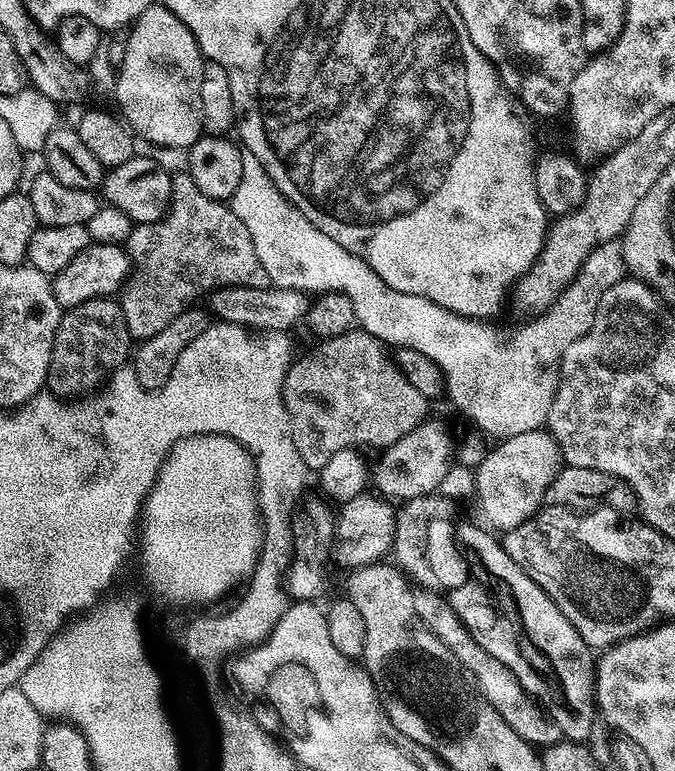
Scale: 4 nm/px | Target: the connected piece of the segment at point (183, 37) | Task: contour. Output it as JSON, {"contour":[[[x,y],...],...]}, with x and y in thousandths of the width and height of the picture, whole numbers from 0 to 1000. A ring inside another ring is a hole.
{"contour":[[[227,3],[188,38],[190,53],[184,57],[184,74],[176,74],[172,96],[172,130],[182,154],[199,167],[209,183],[221,182],[237,192],[268,192],[277,195],[304,175],[299,153],[299,91],[302,71],[287,44],[240,3]]]}

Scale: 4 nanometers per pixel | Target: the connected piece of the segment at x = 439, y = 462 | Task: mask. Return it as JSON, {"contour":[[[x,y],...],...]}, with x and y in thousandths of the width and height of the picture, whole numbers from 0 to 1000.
{"contour":[[[630,547],[590,573],[567,582],[548,607],[548,628],[556,642],[575,651],[600,651],[613,646],[639,645],[673,602],[673,573],[652,553]]]}

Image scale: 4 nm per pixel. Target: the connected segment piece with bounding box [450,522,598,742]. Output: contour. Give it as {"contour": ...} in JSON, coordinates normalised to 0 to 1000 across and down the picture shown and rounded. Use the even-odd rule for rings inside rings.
{"contour":[[[683,677],[674,681],[676,699],[686,707],[692,720],[696,722],[696,746],[687,759],[679,760],[677,764],[667,768],[667,782],[671,791],[676,792],[679,802],[696,817],[702,833],[708,833],[708,838],[714,838],[714,843],[721,843],[726,848],[732,848],[732,853],[738,853],[738,859],[744,859],[744,864],[754,866],[761,874],[761,879],[767,879],[767,885],[779,895],[779,900],[790,903],[800,920],[824,938],[831,956],[837,961],[876,961],[880,953],[877,943],[881,942],[883,934],[886,939],[886,920],[880,907],[883,900],[883,856],[880,855],[879,842],[873,840],[871,834],[862,827],[862,822],[856,822],[856,817],[847,811],[844,802],[839,802],[839,796],[833,796],[833,791],[827,791],[827,786],[812,774],[809,765],[803,765],[794,759],[785,750],[785,744],[779,744],[779,739],[773,739],[773,734],[767,734],[767,729],[761,729],[761,724],[756,724],[756,719],[750,719],[745,704],[736,696],[733,700],[727,695],[730,691],[721,684],[717,685],[710,685],[705,680],[683,680]]]}

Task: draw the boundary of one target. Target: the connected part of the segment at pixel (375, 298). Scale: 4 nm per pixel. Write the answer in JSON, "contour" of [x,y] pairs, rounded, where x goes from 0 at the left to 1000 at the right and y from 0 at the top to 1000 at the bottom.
{"contour":[[[359,196],[359,231],[353,236],[353,246],[347,246],[341,267],[376,313],[376,324],[382,324],[382,340],[394,345],[399,370],[441,376],[452,381],[510,379],[524,396],[527,419],[538,429],[560,438],[570,449],[606,451],[619,454],[619,459],[631,459],[631,464],[637,464],[637,470],[643,470],[658,486],[662,518],[670,518],[671,527],[684,538],[695,540],[707,550],[701,551],[719,567],[735,565],[736,572],[754,571],[761,563],[791,560],[810,551],[810,538],[815,537],[816,523],[821,521],[822,508],[828,503],[834,459],[874,428],[892,381],[927,358],[920,313],[899,311],[896,316],[887,316],[862,340],[844,371],[839,371],[836,380],[822,389],[813,403],[790,409],[760,431],[741,432],[733,425],[733,419],[680,410],[637,392],[637,387],[619,387],[619,381],[596,381],[596,376],[572,371],[572,366],[566,366],[566,361],[560,361],[560,355],[554,355],[554,350],[548,350],[548,345],[536,340],[536,335],[501,319],[495,309],[477,304],[477,298],[471,298],[471,293],[465,293],[465,288],[459,288],[453,278],[443,275],[412,246],[412,241],[406,241],[400,226],[394,226],[388,210],[382,210],[376,200]]]}

